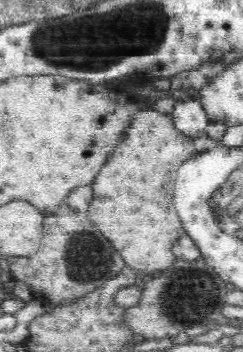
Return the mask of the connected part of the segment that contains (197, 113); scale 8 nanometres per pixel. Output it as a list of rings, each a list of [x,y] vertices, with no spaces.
[[[178,100],[171,113],[173,124],[178,130],[192,139],[200,137],[211,121],[202,107],[200,100]]]

